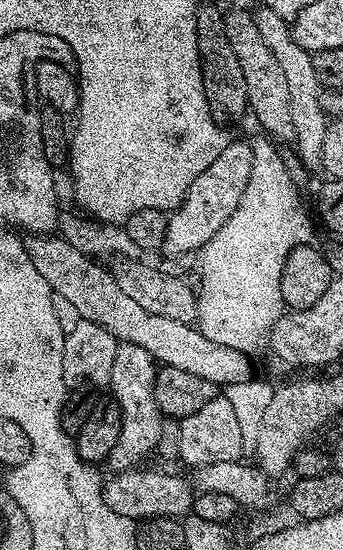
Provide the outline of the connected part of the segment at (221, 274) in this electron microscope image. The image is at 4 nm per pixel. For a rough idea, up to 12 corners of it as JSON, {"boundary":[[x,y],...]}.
{"boundary":[[274,140],[199,259],[196,326],[254,353],[313,235]]}

